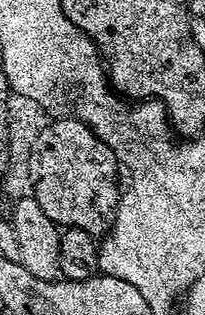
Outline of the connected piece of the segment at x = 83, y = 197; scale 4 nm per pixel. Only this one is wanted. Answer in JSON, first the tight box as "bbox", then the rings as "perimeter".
{"bbox":[30,116,122,236],"perimeter":[[[56,116],[44,123],[30,152],[30,179],[33,185],[32,197],[42,204],[42,212],[46,212],[46,216],[50,216],[57,226],[82,228],[82,232],[97,236],[108,233],[116,214],[116,205],[120,202],[122,174],[112,147],[107,146],[85,122],[75,116]]]}

